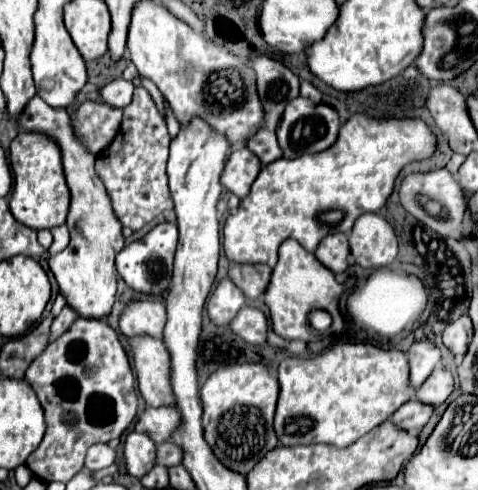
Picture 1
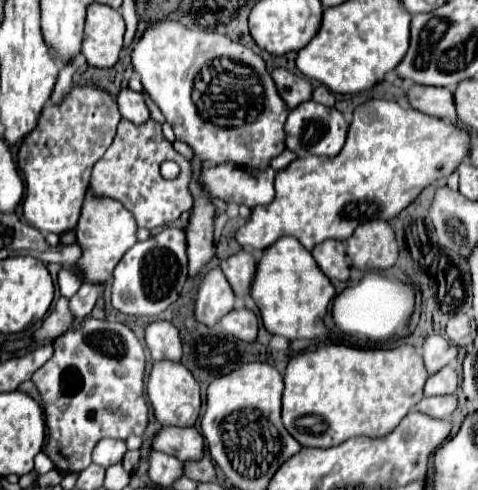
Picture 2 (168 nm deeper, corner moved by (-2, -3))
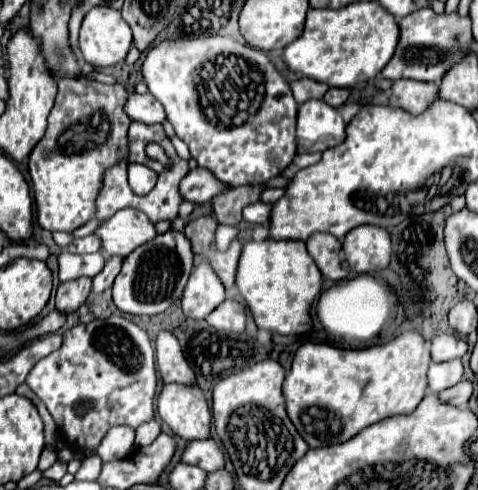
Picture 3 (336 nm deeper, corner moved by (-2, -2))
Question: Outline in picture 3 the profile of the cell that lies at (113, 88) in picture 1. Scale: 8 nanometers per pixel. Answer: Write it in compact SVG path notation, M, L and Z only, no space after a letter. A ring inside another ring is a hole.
M131 94L125 104L125 112L129 112L133 120L145 124L161 124L167 118L161 102L157 102L151 94Z

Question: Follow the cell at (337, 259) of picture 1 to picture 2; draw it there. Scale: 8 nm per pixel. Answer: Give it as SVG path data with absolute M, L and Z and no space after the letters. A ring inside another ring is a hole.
M337 239L323 241L323 243L315 245L315 249L311 253L313 253L317 265L321 267L321 271L329 279L339 279L339 281L349 279L349 265L345 261L345 243L343 241L337 241Z

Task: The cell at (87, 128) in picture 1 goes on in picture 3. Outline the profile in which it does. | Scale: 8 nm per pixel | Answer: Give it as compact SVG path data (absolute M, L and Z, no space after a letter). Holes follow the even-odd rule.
M61 78L55 106L49 114L49 126L45 136L33 148L29 156L29 174L33 180L33 194L37 202L37 222L49 232L73 232L83 226L95 214L95 198L101 192L105 170L129 158L129 140L127 130L133 122L123 106L129 98L129 92L123 84L101 84L87 78Z

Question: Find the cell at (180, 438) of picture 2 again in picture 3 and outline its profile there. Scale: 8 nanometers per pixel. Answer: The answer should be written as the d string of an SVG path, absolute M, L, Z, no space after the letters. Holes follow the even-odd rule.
M193 440L183 452L183 462L203 468L205 472L217 472L225 468L225 456L215 440Z

